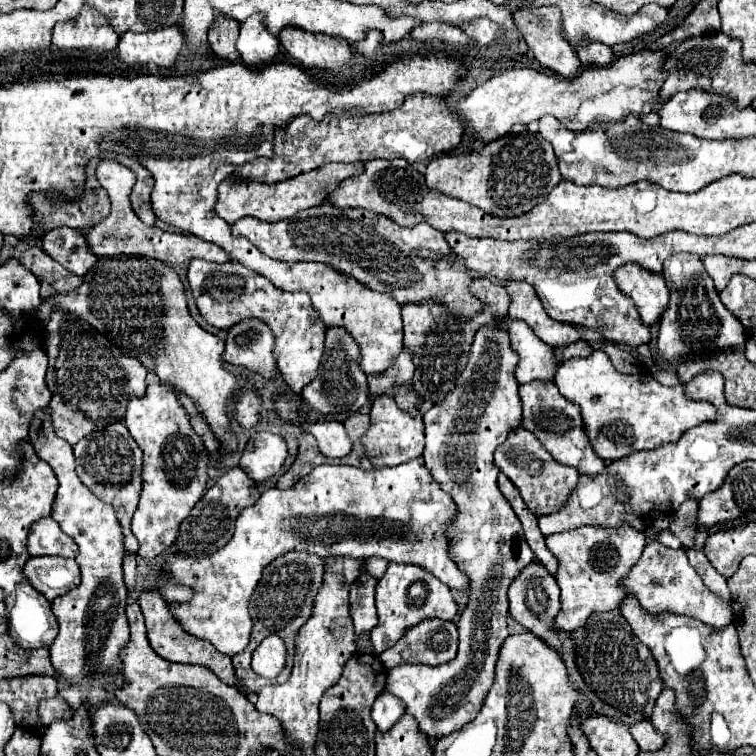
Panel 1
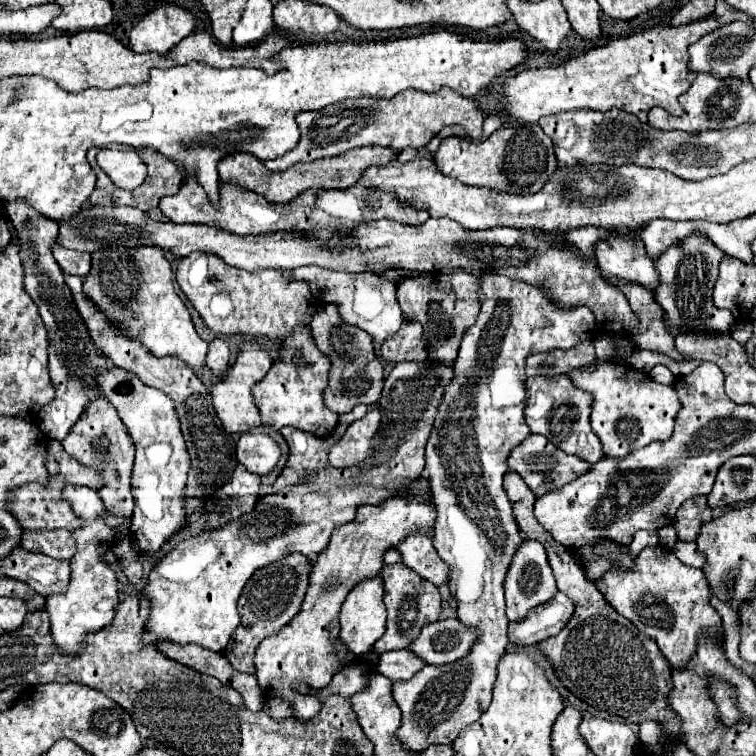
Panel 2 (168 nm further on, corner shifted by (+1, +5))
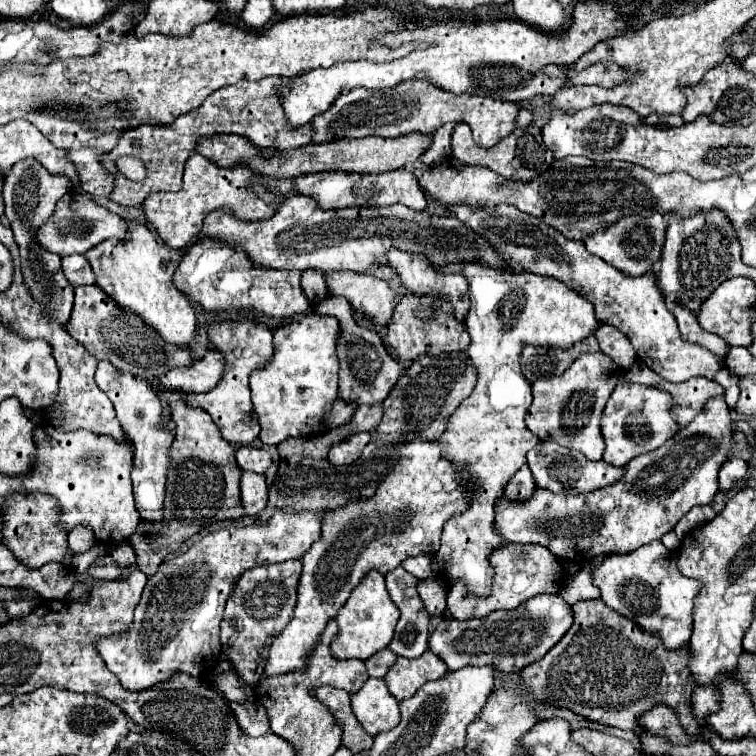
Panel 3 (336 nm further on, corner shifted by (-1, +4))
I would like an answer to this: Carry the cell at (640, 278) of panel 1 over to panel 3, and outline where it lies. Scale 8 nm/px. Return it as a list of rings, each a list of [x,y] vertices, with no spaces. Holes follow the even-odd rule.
[[[653,213],[649,217],[621,217],[621,221],[615,221],[609,229],[599,229],[597,233],[585,237],[583,243],[589,253],[603,257],[619,271],[627,275],[645,275],[661,257],[665,243],[665,221],[661,213]]]

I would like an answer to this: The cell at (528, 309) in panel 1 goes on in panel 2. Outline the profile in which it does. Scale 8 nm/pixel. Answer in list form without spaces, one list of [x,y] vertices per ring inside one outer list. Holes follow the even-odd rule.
[[[487,274],[481,278],[481,312],[477,322],[465,332],[459,348],[459,356],[455,360],[453,372],[455,376],[445,388],[441,404],[437,408],[435,424],[431,436],[427,440],[427,464],[425,470],[429,474],[433,504],[437,508],[435,534],[433,544],[443,562],[449,564],[449,590],[457,602],[459,620],[463,626],[473,628],[477,632],[477,640],[471,646],[471,652],[443,666],[425,664],[411,680],[393,682],[393,698],[397,700],[403,712],[403,724],[399,730],[399,738],[407,744],[407,748],[421,752],[431,744],[451,744],[455,736],[489,708],[491,690],[497,678],[497,662],[503,650],[507,648],[507,626],[509,620],[505,616],[505,598],[503,598],[503,580],[507,576],[507,568],[517,552],[517,548],[525,542],[521,530],[517,528],[511,502],[503,490],[503,474],[507,468],[507,452],[521,444],[531,430],[525,424],[523,408],[525,408],[525,358],[539,350],[569,350],[571,346],[595,336],[595,318],[587,306],[579,306],[573,310],[557,308],[541,290],[535,286],[511,280],[499,274]]]

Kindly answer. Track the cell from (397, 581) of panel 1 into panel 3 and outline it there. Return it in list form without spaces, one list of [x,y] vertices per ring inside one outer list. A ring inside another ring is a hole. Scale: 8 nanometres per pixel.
[[[403,567],[387,573],[387,591],[401,611],[389,649],[399,657],[419,657],[427,651],[431,617],[417,595],[417,583],[417,577],[407,573]]]

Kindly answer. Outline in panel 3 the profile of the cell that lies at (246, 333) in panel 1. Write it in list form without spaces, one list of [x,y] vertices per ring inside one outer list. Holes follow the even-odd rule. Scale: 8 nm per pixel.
[[[207,351],[191,367],[177,367],[157,379],[157,389],[183,391],[183,393],[205,393],[213,389],[225,369],[225,361],[217,351]]]

